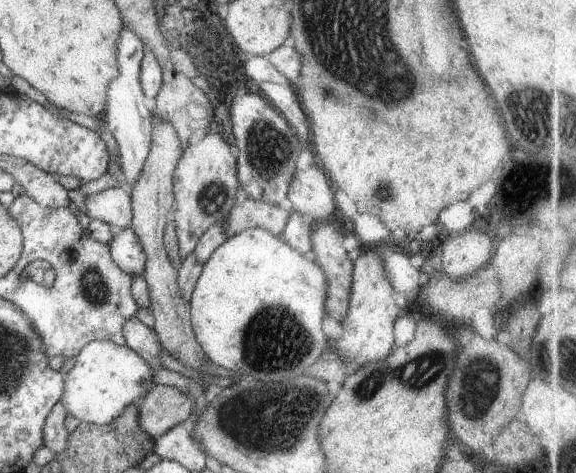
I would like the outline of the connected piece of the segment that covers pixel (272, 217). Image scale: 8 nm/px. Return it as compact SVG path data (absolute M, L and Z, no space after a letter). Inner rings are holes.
M247 198L236 202L223 218L223 231L230 238L248 229L263 228L278 236L285 229L289 215L276 204Z

